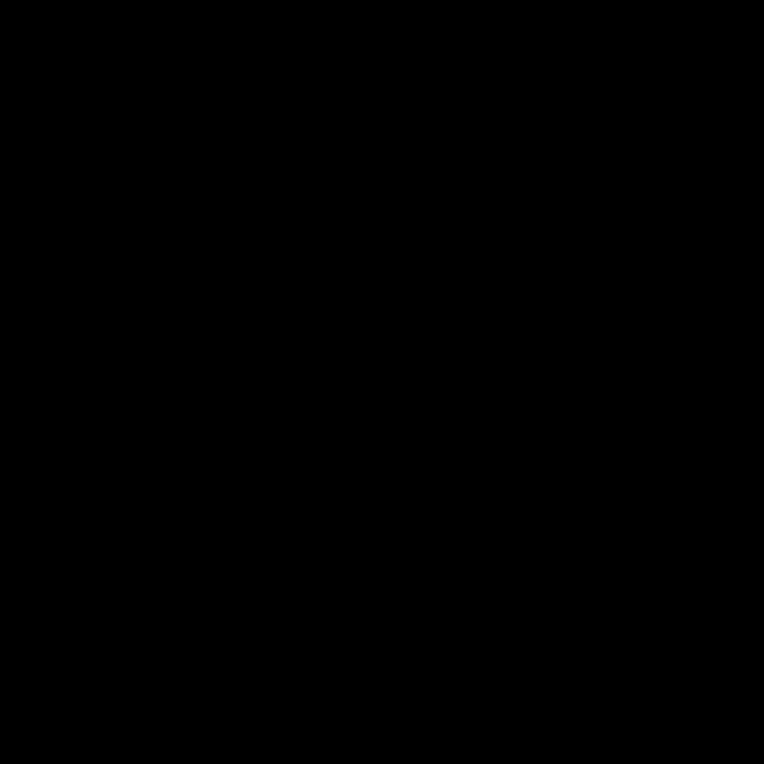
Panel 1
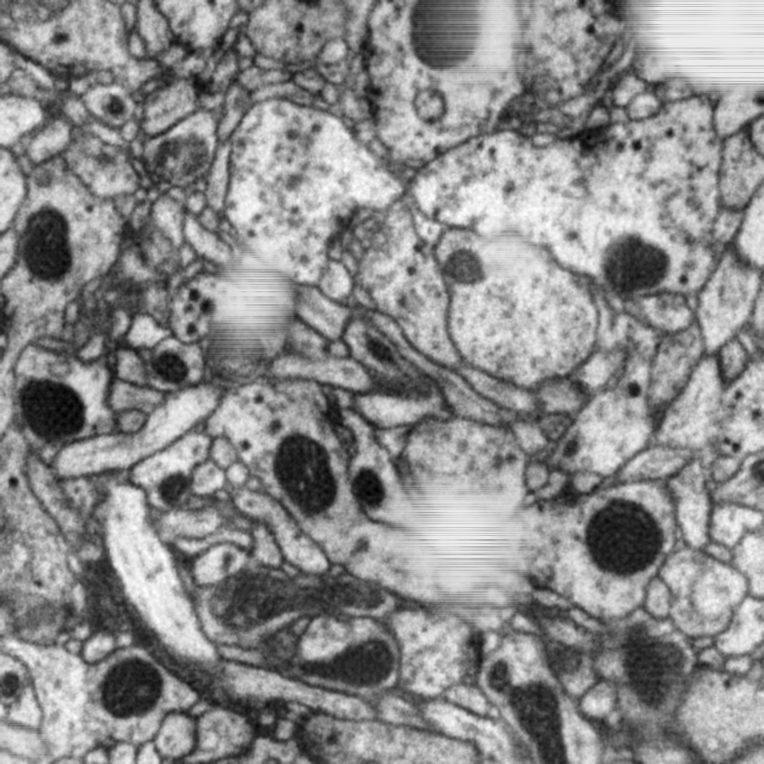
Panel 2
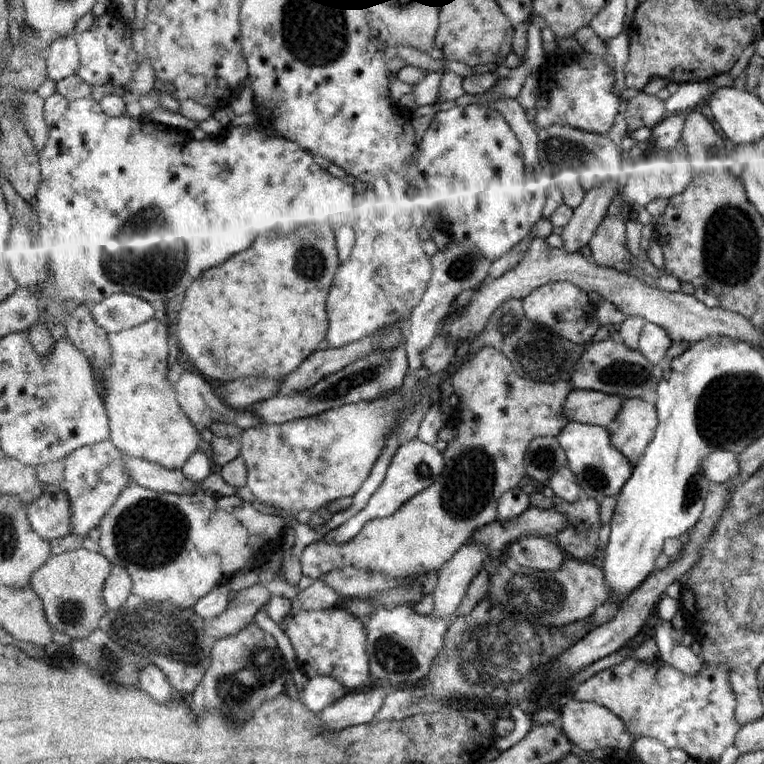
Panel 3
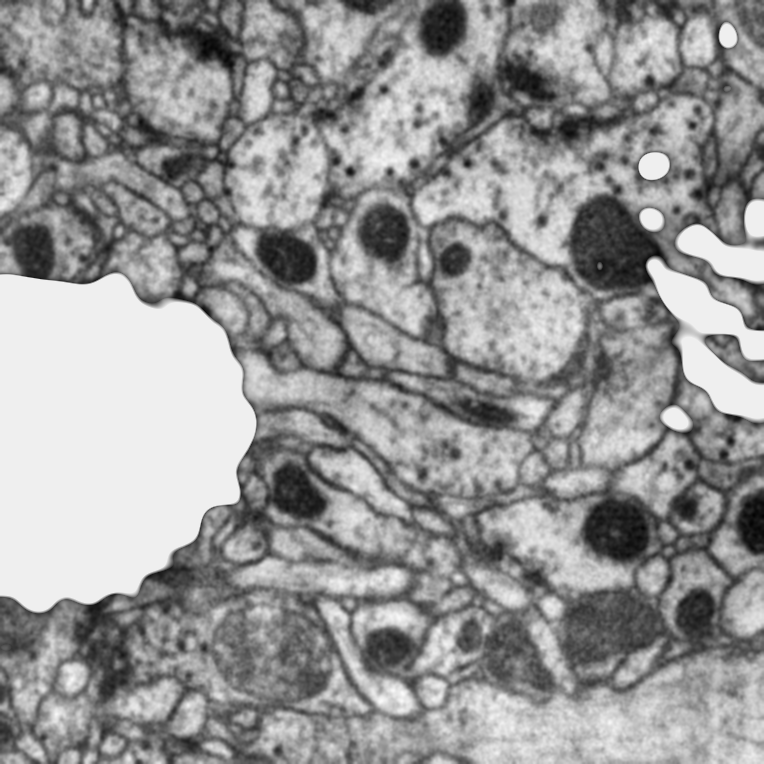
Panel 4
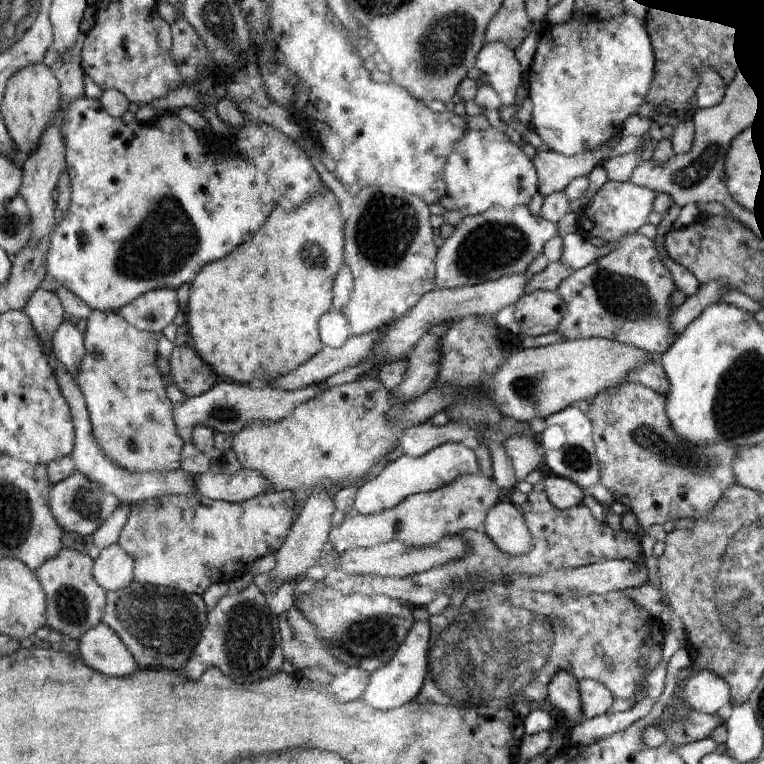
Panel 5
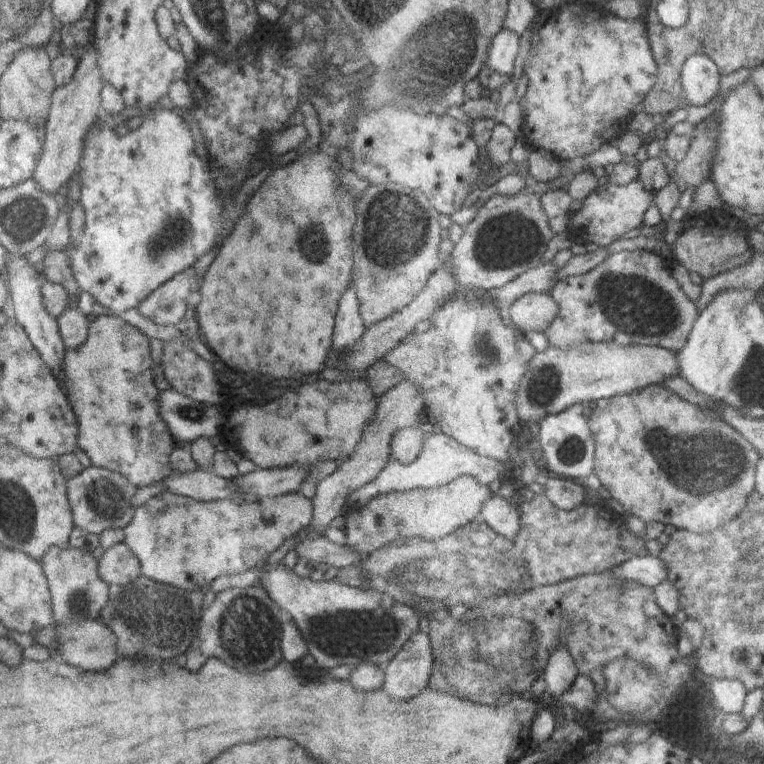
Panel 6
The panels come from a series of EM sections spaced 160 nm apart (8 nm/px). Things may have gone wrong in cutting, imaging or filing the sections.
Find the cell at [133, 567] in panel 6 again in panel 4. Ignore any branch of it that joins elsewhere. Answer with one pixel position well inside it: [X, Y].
[651, 577]

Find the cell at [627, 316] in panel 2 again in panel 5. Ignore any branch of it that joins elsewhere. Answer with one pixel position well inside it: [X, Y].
[133, 423]

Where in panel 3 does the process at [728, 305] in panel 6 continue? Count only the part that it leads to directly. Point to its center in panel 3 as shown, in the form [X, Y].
[720, 395]

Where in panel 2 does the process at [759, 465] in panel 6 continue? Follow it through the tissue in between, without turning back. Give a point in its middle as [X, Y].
[180, 411]

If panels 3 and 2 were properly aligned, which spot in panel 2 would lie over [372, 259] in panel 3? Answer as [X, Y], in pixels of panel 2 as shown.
[398, 260]

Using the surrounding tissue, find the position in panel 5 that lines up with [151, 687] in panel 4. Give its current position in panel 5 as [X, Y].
[612, 687]

